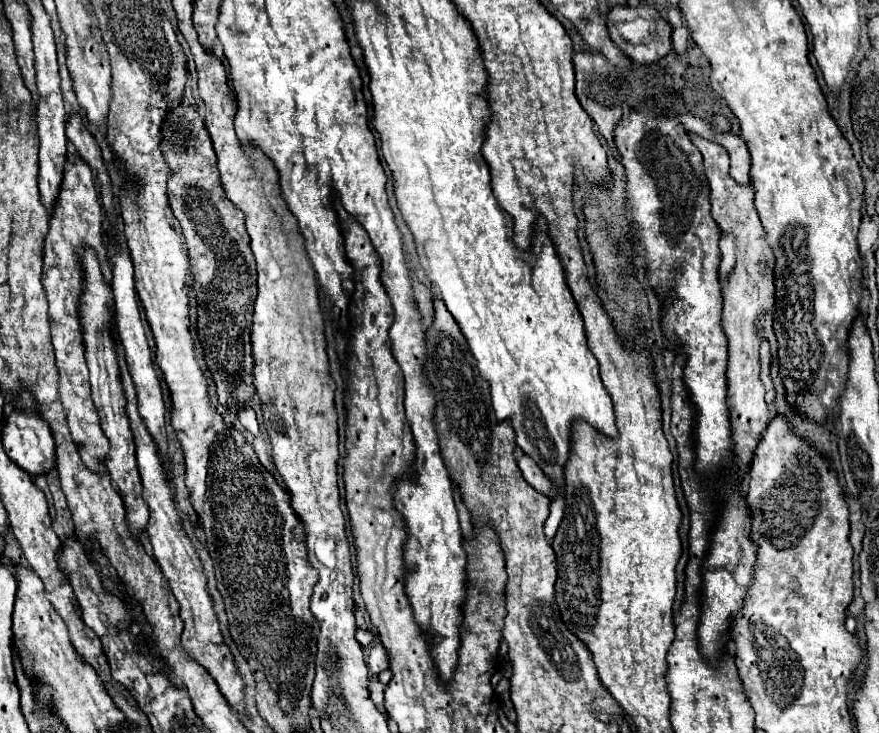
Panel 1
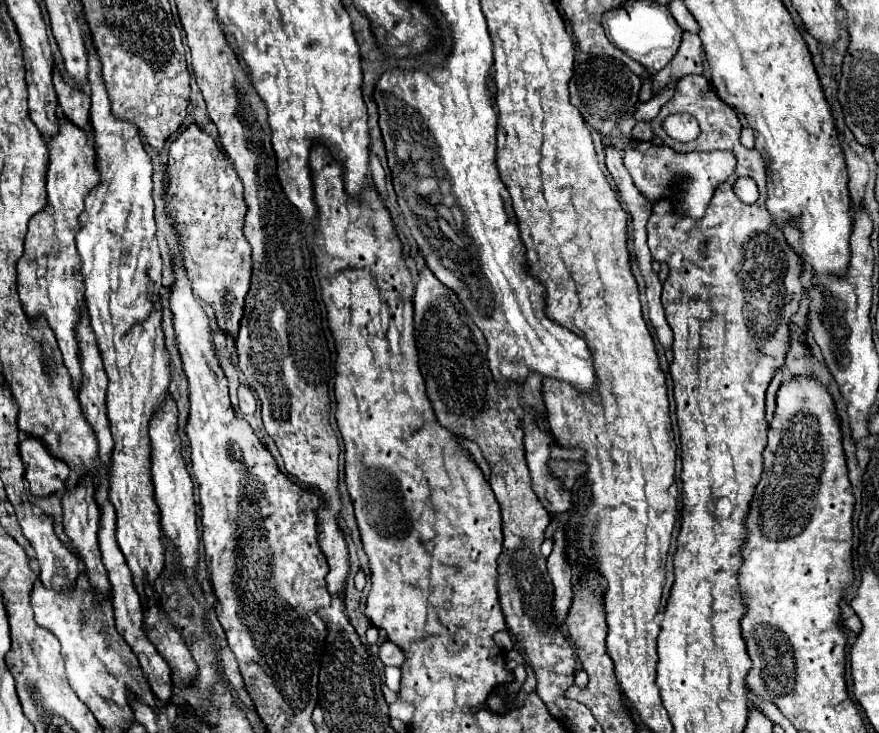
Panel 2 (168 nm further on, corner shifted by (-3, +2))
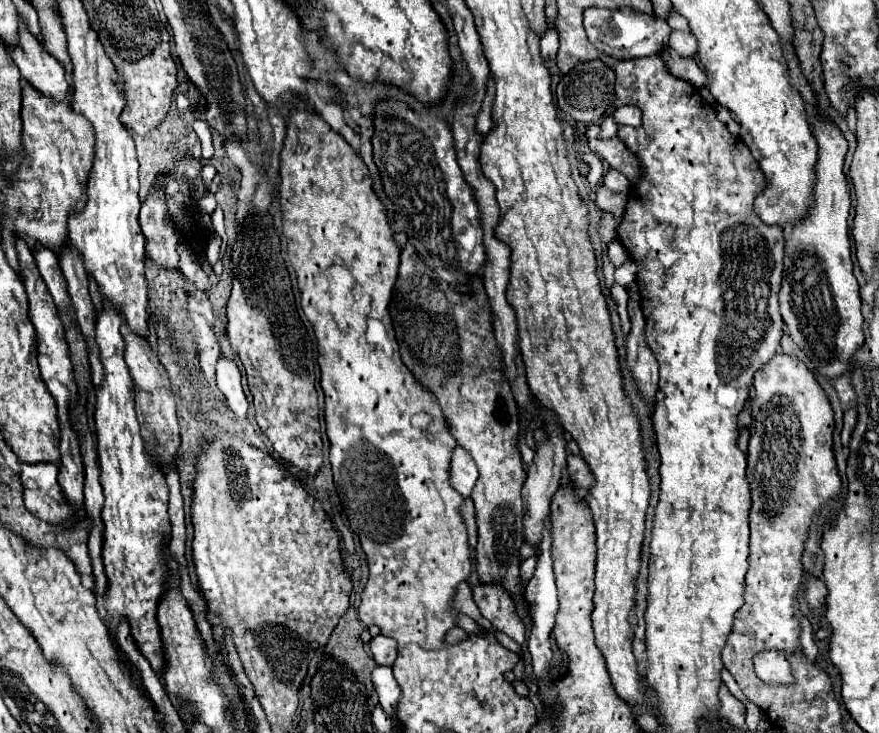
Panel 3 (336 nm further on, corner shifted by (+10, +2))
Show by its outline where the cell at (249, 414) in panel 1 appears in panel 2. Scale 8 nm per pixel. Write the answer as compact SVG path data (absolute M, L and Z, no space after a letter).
M240 385L240 389L238 389L238 407L240 407L242 415L254 415L254 411L256 411L254 391L246 385Z

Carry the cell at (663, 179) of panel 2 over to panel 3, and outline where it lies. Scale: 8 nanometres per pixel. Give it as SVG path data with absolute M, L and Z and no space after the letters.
M609 169L601 183L603 183L603 187L607 187L613 193L627 193L627 189L629 189L627 177L623 173L619 173L617 169Z

